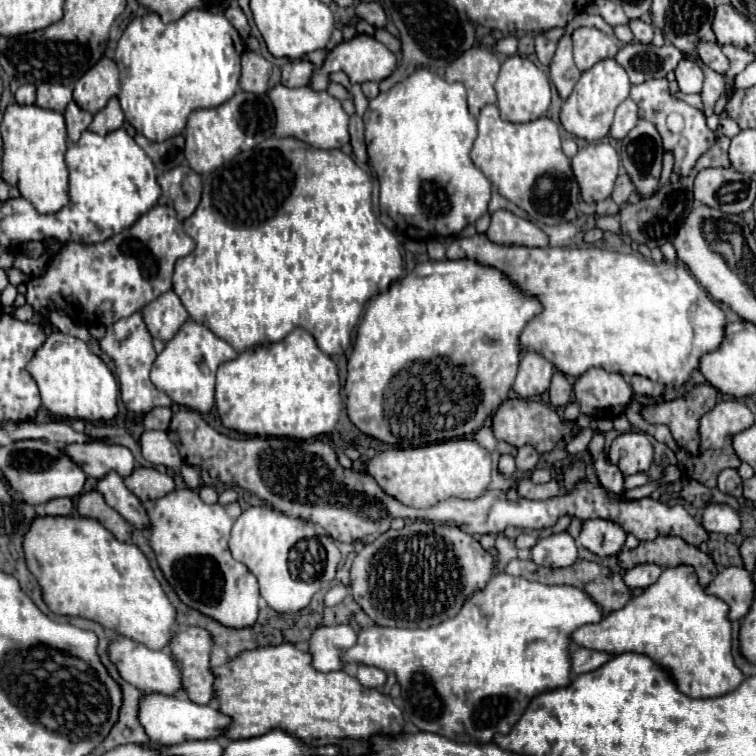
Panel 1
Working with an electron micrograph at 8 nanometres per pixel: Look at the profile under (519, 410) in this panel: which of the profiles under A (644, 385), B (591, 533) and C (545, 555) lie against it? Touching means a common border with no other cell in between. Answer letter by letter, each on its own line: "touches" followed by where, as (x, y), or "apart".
A: apart
B: apart
C: apart

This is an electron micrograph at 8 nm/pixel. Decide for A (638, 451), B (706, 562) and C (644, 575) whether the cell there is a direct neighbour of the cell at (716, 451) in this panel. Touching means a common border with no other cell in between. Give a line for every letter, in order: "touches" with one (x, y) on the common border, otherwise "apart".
A: apart
B: apart
C: apart

